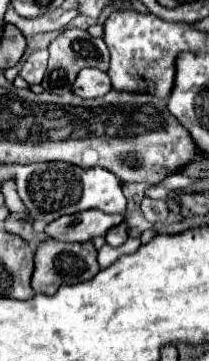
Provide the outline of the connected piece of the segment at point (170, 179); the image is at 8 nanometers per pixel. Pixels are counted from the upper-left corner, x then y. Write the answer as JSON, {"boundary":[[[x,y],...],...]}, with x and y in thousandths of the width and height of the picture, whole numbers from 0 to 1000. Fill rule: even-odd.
{"boundary":[[[852,479],[828,482],[794,490],[794,496],[780,504],[746,512],[751,521],[742,524],[713,521],[699,529],[694,543],[742,548],[742,551],[789,554],[804,546],[804,537],[813,535],[813,529],[890,521],[914,510],[919,510],[919,501],[900,488],[876,482],[852,482]],[[737,526],[742,526],[742,535],[737,535]]]}

